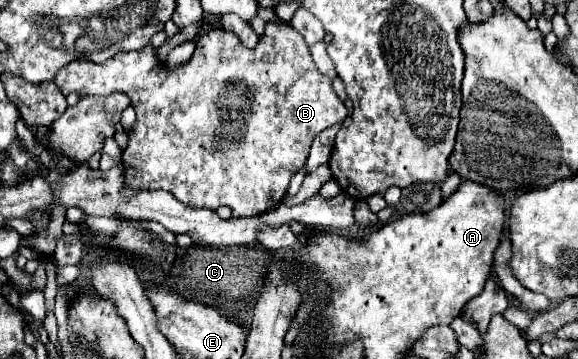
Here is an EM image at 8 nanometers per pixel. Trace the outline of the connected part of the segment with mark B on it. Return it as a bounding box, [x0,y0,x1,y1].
[54,19,348,217]

